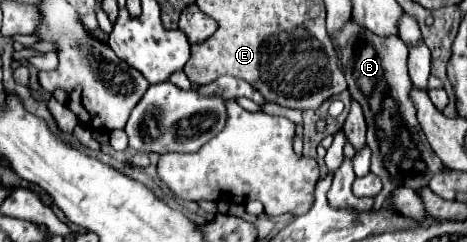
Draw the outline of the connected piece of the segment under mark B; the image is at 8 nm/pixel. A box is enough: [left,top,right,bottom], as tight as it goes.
[337,19,445,197]

